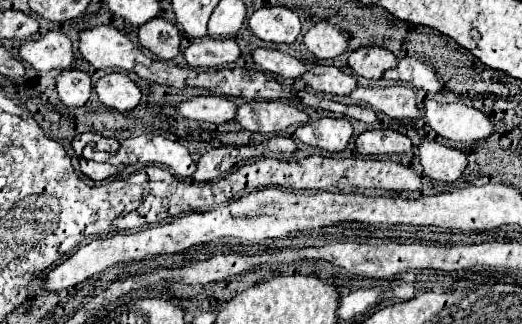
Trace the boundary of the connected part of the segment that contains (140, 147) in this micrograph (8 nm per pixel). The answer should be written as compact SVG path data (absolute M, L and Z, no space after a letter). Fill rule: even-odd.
M152 133L122 141L120 151L116 155L108 155L104 151L98 151L94 145L88 145L86 157L90 157L92 161L110 161L112 165L164 165L172 169L178 177L192 177L196 171L196 165L186 147L182 147L178 141L170 141Z

